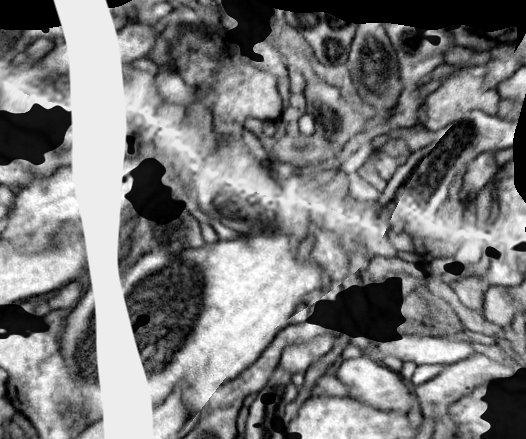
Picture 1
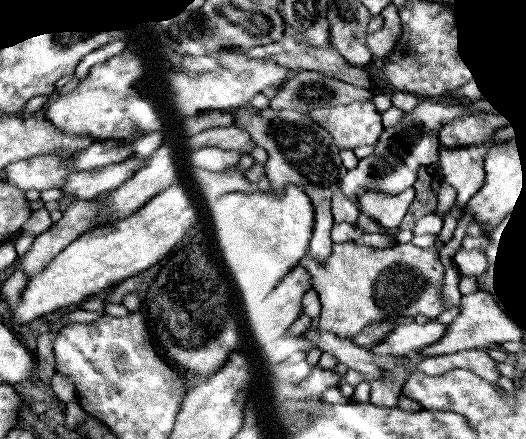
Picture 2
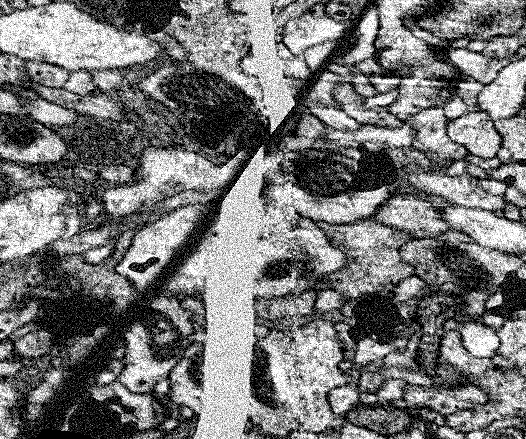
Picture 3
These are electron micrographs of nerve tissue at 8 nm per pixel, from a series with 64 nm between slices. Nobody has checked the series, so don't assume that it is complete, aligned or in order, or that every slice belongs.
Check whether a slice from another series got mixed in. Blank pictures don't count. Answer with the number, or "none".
3

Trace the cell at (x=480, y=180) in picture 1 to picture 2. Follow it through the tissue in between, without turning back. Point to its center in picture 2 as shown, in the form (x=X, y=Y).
(x=468, y=130)

